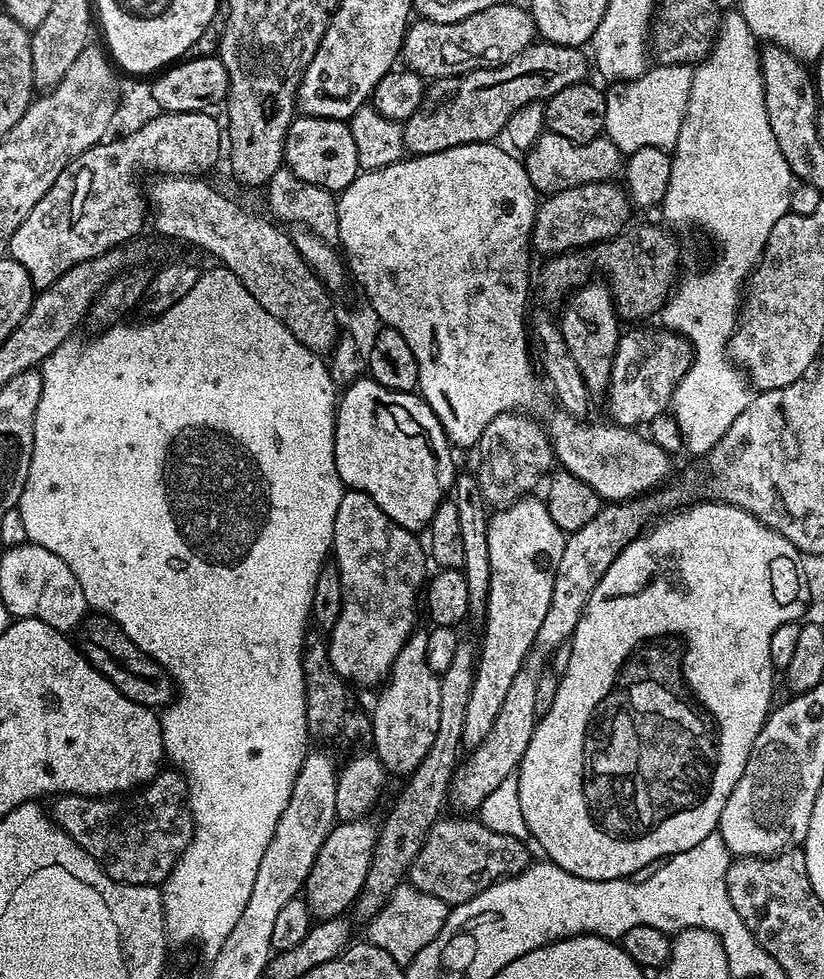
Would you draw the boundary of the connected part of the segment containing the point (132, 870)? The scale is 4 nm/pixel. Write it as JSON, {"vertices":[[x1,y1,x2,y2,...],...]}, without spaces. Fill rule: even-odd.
{"vertices":[[161,770,153,780,143,785,142,790,131,794,117,794,107,798,102,796,57,796,51,801,51,819,59,824,60,829,90,858,94,858,104,869,106,875,123,884,163,885,174,870,178,858,192,840,192,809,186,803,188,784,176,770]]}

